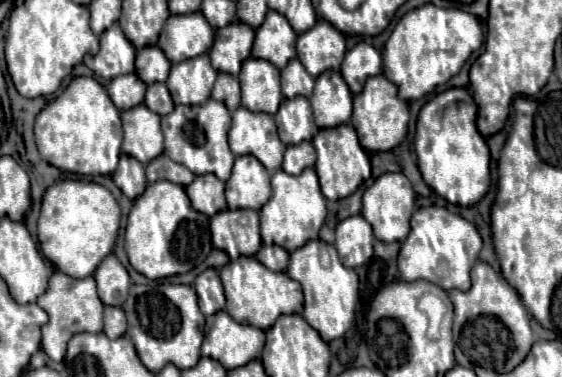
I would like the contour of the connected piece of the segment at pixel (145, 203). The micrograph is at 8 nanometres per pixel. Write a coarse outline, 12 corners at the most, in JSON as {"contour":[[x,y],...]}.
{"contour":[[147,184],[125,228],[131,266],[157,280],[211,250],[185,188]]}

